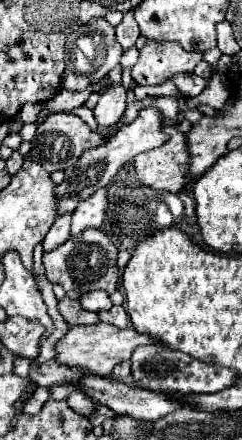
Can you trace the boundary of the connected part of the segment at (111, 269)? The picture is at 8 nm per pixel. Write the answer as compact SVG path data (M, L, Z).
M86 229L80 237L68 239L64 245L60 245L54 251L44 253L44 267L46 277L52 283L60 283L66 289L66 295L70 299L78 299L84 291L102 289L106 293L114 293L118 289L118 265L116 265L118 249L108 239L108 235L100 229Z

